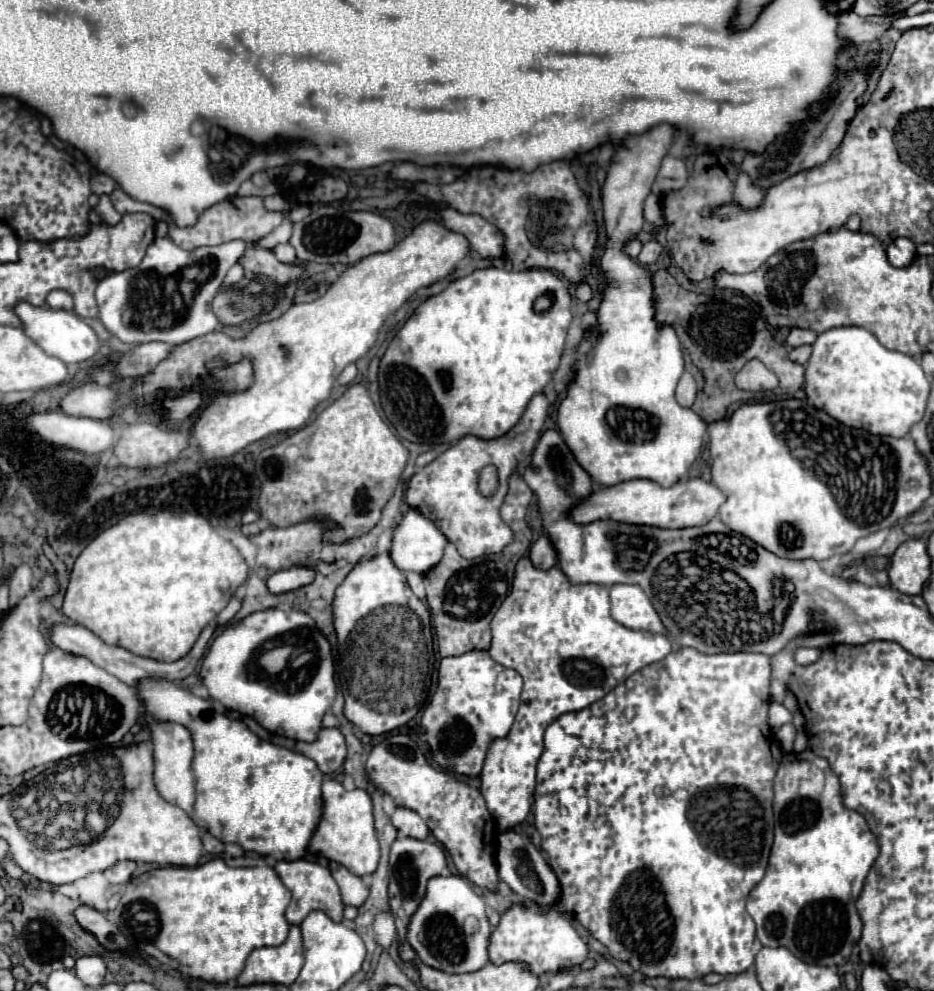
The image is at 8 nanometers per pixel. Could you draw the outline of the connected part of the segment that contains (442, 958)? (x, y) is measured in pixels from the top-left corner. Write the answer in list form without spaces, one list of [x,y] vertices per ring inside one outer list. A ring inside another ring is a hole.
[[[458,875],[432,877],[418,909],[408,923],[406,941],[416,951],[418,959],[434,969],[446,973],[472,973],[488,963],[490,923],[486,919],[484,901]],[[472,915],[472,933],[466,933],[466,919]]]

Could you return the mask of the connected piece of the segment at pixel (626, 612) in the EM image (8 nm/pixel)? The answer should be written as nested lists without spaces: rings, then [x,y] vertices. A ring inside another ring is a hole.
[[[614,585],[608,587],[612,601],[612,617],[628,629],[644,629],[652,633],[664,633],[664,625],[650,603],[648,595],[638,585]]]

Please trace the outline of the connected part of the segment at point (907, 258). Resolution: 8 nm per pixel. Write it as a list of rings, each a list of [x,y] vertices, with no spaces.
[[[896,239],[888,247],[886,253],[888,253],[888,261],[894,267],[908,267],[916,259],[916,243],[910,241],[910,239]]]

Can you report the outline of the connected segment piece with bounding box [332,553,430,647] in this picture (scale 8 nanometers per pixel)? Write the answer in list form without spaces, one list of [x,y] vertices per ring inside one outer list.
[[[382,553],[378,557],[372,557],[364,563],[358,563],[348,577],[344,579],[344,583],[336,589],[336,597],[334,597],[334,631],[336,631],[336,639],[338,639],[338,647],[342,647],[350,635],[350,631],[354,629],[354,625],[366,617],[370,611],[378,609],[378,607],[402,607],[404,611],[410,609],[420,623],[430,623],[430,613],[424,601],[420,601],[408,587],[404,573],[392,563],[388,553]]]

